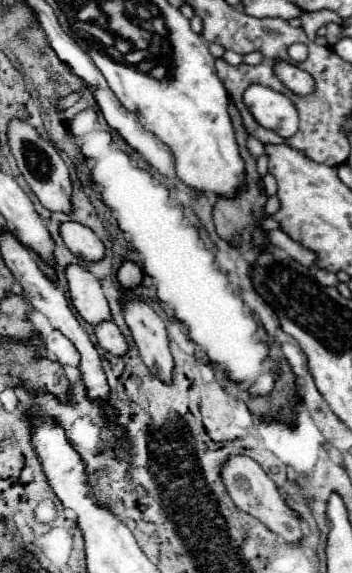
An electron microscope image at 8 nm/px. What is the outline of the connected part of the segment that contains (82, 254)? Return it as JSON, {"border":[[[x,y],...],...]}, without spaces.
{"border":[[[63,223],[61,225],[61,237],[65,241],[65,245],[69,247],[69,251],[79,257],[83,263],[97,263],[105,257],[105,247],[103,243],[97,239],[97,235],[79,223]]]}

